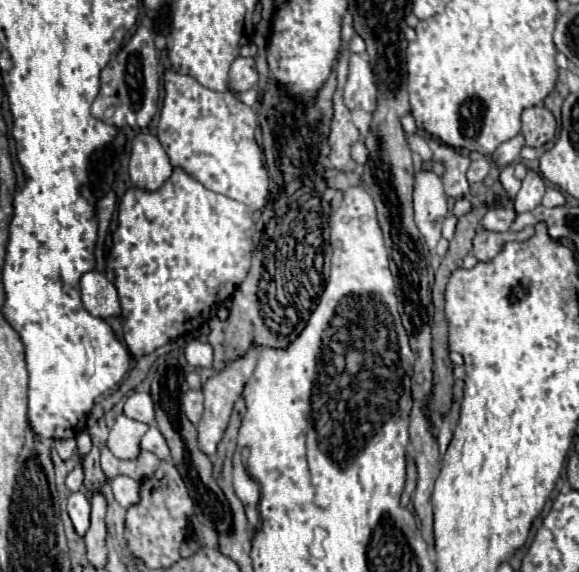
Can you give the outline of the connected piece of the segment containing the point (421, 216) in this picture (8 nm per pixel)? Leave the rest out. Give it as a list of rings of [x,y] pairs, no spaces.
[[[423,168],[415,170],[413,210],[415,210],[415,224],[425,236],[427,246],[435,248],[441,238],[443,220],[449,214],[449,206],[443,182],[433,170],[423,170]]]

